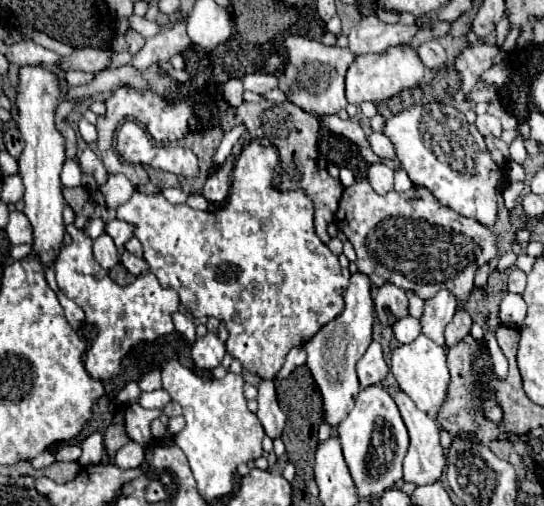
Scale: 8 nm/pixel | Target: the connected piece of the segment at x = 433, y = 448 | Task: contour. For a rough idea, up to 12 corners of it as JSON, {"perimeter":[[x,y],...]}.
{"perimeter":[[398,387],[396,401],[410,435],[404,481],[436,483],[446,465],[440,429]]}

